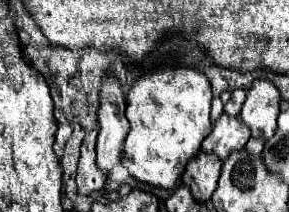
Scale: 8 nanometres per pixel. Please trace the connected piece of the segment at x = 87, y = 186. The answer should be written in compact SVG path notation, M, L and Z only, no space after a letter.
M97 130L87 134L81 146L81 158L77 168L77 194L91 196L93 192L99 192L105 186L105 178L99 174L95 166L95 142L97 142Z

